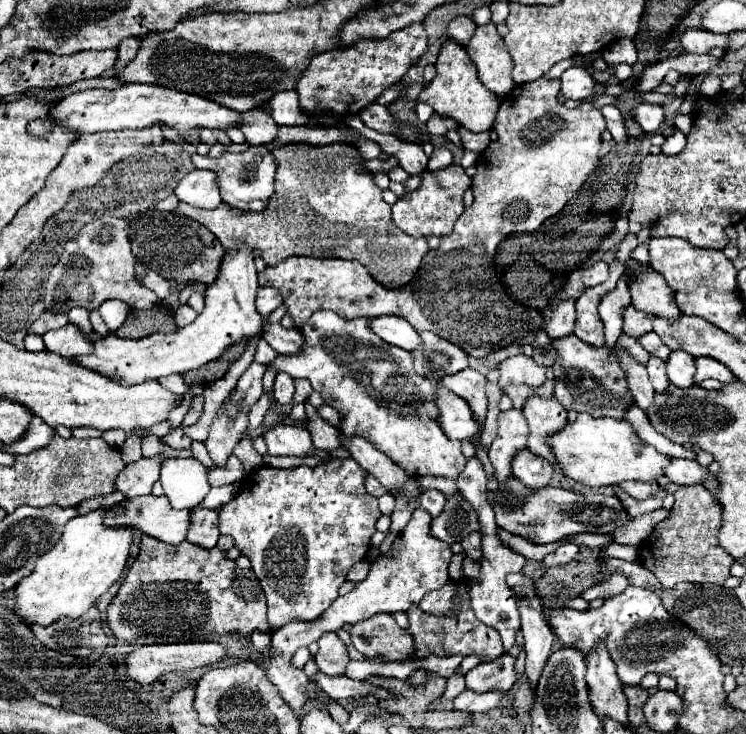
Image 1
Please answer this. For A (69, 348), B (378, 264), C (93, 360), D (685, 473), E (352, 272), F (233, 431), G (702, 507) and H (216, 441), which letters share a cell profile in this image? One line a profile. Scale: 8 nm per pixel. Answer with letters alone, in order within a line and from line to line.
A
B
C
D
E
F H
G

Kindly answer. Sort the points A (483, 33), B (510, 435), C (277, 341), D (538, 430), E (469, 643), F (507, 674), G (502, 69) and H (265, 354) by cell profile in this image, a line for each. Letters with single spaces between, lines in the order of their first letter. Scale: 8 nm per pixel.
A G
B
C
D
E
F
H

